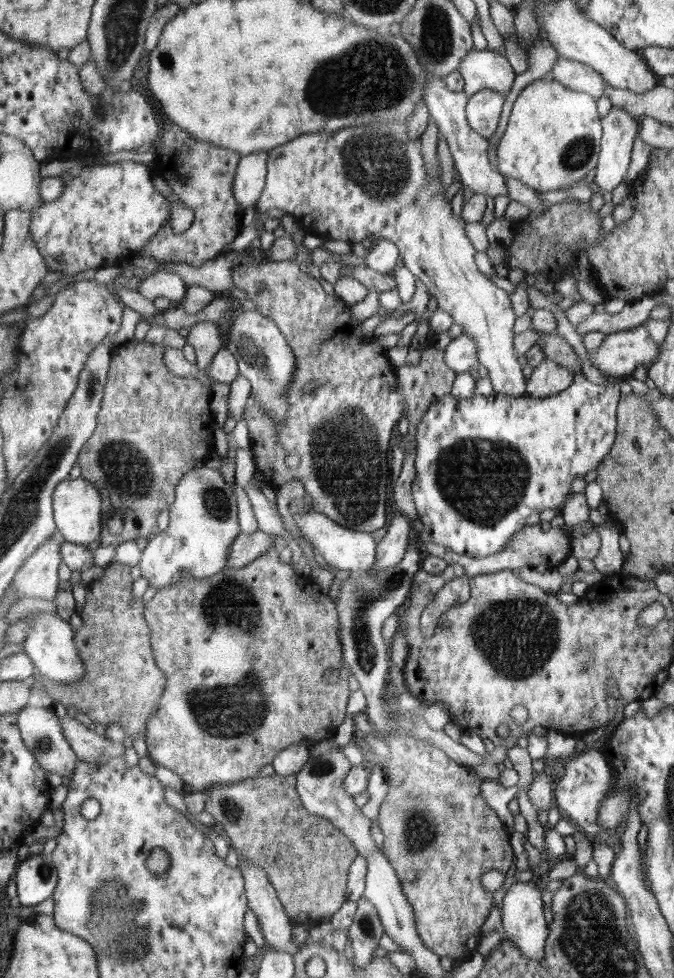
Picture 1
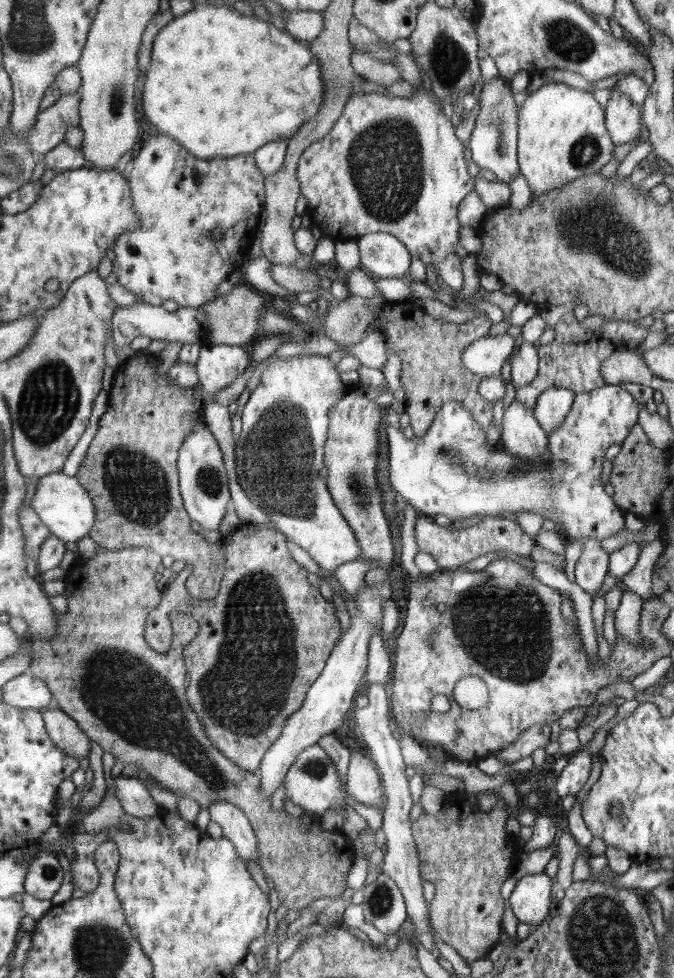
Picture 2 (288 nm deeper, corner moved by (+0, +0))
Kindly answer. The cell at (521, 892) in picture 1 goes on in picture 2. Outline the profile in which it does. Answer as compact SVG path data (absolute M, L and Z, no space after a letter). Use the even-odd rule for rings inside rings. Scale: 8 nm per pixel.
M545 874L523 876L521 880L517 880L509 896L513 916L527 926L539 926L541 922L545 922L545 918L549 916L551 886L553 878Z

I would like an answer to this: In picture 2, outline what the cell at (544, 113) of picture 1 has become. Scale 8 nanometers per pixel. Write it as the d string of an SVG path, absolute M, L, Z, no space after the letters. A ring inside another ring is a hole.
M545 84L527 96L517 118L519 172L533 194L561 188L575 178L595 176L613 160L615 144L605 126L605 110L589 92L565 84Z

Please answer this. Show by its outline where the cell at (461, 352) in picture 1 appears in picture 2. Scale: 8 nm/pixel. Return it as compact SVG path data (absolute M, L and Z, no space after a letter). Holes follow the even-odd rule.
M507 334L479 338L463 350L461 360L469 372L477 374L477 378L497 378L503 362L509 358L513 350L513 340L515 338Z

